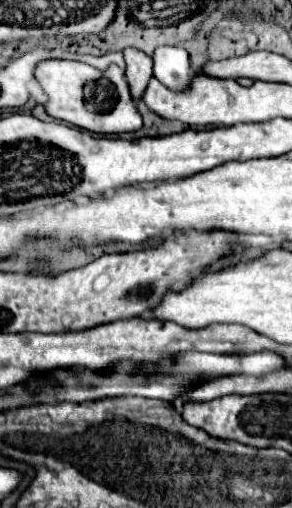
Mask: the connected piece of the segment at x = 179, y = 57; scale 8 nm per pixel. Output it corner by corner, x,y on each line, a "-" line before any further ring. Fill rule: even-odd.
159,46
153,54
153,76
173,92
189,88
193,68
189,54
183,46

